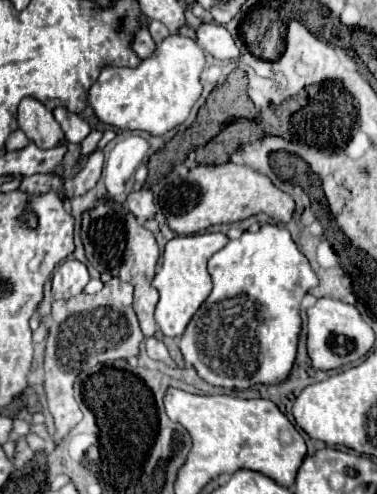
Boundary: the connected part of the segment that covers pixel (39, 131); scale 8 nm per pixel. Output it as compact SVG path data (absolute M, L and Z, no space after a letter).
M23 98L19 104L19 128L39 148L51 148L65 136L51 110L35 98Z

